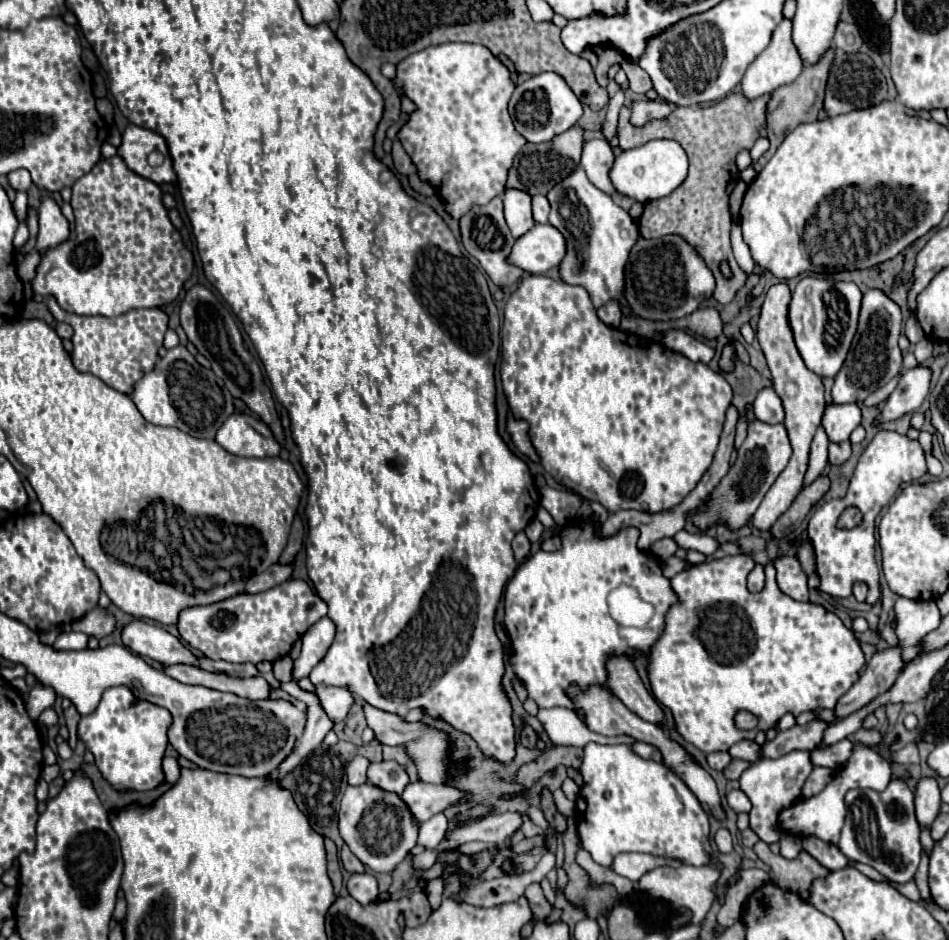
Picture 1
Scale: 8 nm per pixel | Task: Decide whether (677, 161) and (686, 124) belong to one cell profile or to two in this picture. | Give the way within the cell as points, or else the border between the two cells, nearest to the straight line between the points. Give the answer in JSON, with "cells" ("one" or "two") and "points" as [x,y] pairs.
{"cells":"two","points":[[654,140],[669,139],[677,141],[684,148],[688,156],[689,169],[687,179],[684,179],[684,182],[679,187],[676,187],[676,189]]}

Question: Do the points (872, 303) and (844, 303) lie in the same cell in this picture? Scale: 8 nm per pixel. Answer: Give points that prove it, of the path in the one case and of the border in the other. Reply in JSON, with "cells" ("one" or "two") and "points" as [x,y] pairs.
{"cells":"two","points":[[835,378],[836,375],[840,372],[840,369],[842,368],[844,361],[846,360],[854,335],[857,331],[857,324],[863,294]]}

